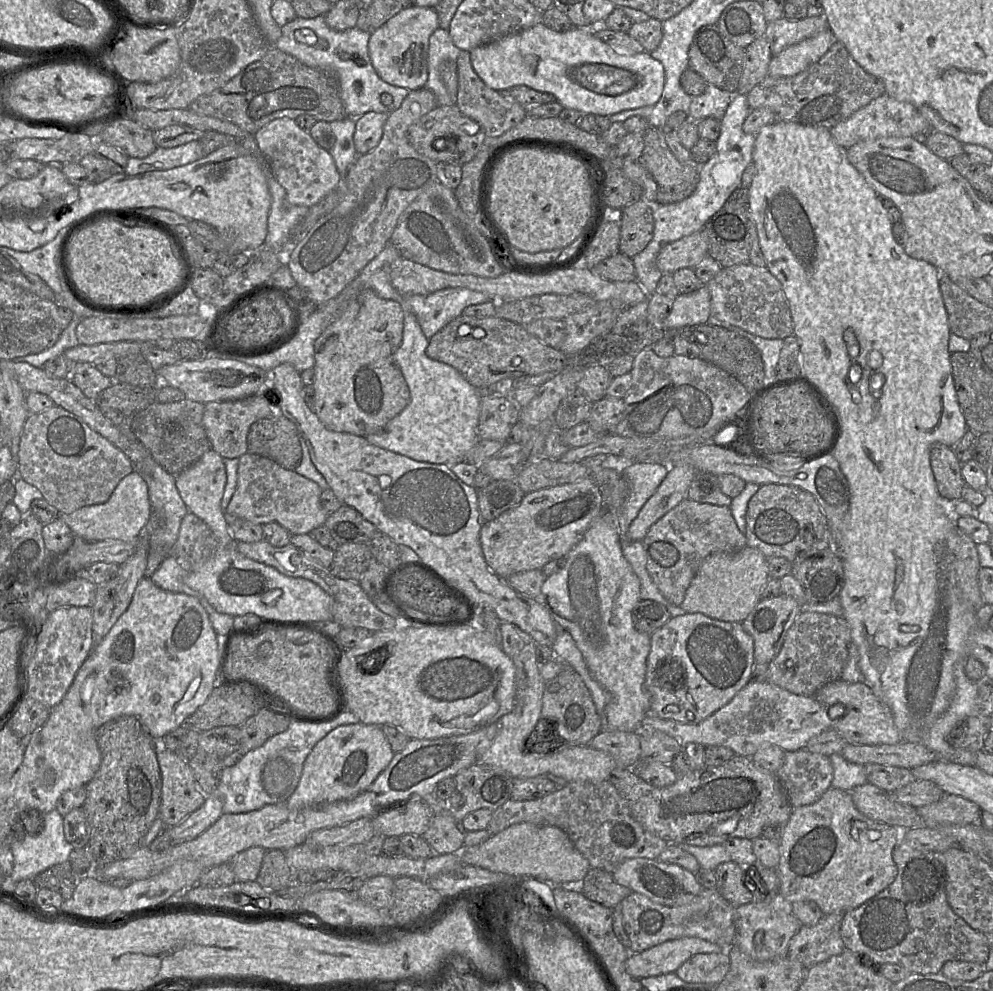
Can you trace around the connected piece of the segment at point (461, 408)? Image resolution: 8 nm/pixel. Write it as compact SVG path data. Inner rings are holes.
M404 312L402 341L394 353L394 360L408 384L411 399L409 404L391 419L382 431L364 437L373 445L416 461L449 465L466 462L464 459L467 454L480 440L484 440L478 435L482 393L452 366L429 358L425 353L428 342L429 339L422 332L416 316L411 312Z

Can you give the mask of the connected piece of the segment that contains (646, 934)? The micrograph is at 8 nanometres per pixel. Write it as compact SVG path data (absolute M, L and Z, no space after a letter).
M702 886L695 898L680 906L658 904L640 893L632 892L619 906L624 929L631 941L630 956L682 937L698 937L720 946L722 950L729 950L734 944L736 907L724 899L717 889Z

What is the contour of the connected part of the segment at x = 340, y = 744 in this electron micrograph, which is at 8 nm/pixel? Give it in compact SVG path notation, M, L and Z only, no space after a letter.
M362 723L338 726L313 747L304 761L298 786L285 803L291 810L300 810L351 799L386 769L394 754L381 726Z

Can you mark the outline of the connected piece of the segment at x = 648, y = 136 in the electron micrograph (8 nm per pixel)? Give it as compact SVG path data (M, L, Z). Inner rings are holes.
M648 127L643 132L644 147L639 162L646 168L657 185L656 201L659 204L680 202L689 197L699 182L699 166L686 164L676 158L669 149L663 132L660 129Z

